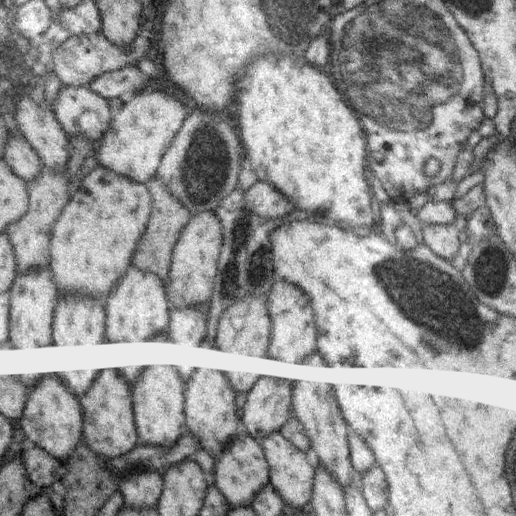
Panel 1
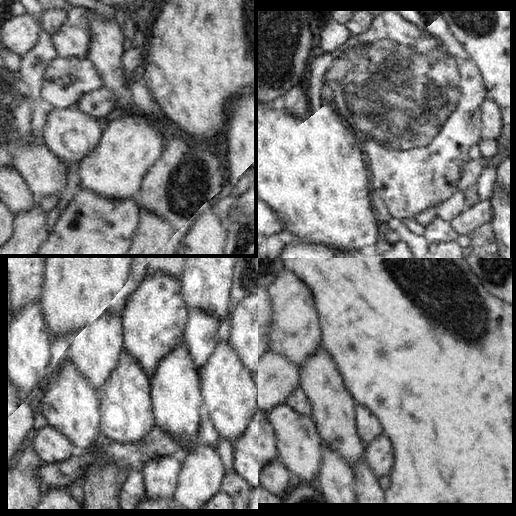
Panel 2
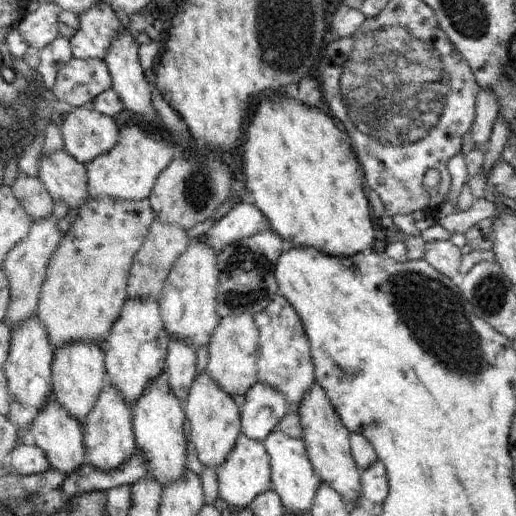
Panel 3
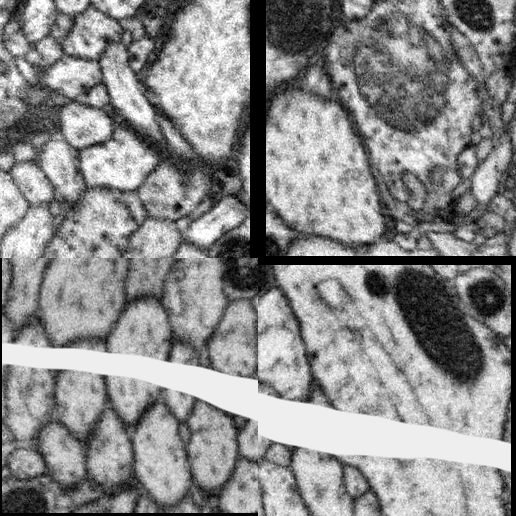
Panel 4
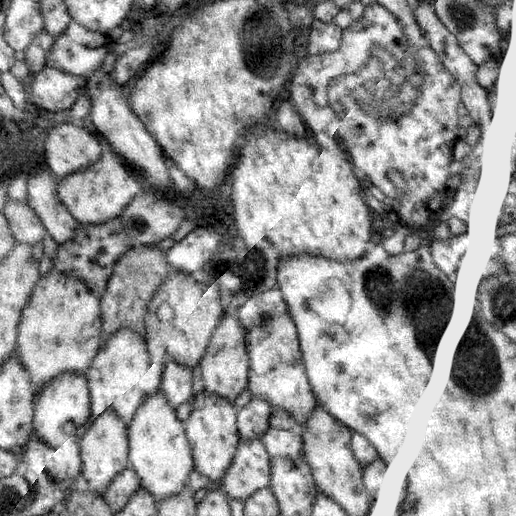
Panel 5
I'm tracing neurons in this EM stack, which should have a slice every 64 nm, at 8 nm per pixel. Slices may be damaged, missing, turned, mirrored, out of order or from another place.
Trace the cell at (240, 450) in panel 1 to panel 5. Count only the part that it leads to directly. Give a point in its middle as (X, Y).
(252, 473)

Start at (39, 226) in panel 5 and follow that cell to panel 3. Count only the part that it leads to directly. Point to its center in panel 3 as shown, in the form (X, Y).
(35, 198)

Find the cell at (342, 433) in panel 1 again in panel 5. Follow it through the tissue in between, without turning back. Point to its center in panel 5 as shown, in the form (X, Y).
(328, 444)

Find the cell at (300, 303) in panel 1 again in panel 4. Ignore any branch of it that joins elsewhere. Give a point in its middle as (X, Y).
(281, 360)

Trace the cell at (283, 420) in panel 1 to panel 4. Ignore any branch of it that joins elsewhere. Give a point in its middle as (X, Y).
(257, 441)

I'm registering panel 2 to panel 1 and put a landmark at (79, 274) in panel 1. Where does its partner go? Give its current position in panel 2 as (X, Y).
(76, 292)

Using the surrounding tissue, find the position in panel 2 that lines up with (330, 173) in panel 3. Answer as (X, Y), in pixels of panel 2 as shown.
(333, 174)

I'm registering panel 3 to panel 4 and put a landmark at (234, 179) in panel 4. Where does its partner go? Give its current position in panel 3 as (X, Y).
(240, 189)

